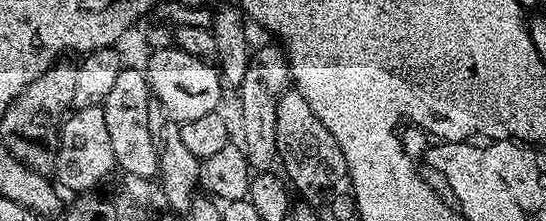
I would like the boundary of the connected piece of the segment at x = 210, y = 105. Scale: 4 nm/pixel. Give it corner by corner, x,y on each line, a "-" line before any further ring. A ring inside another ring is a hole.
178,47
157,49
145,64
147,81
151,85
154,100
160,101
174,121
180,123
209,115
220,108
219,100
225,94
225,86
218,68
210,60
194,57

